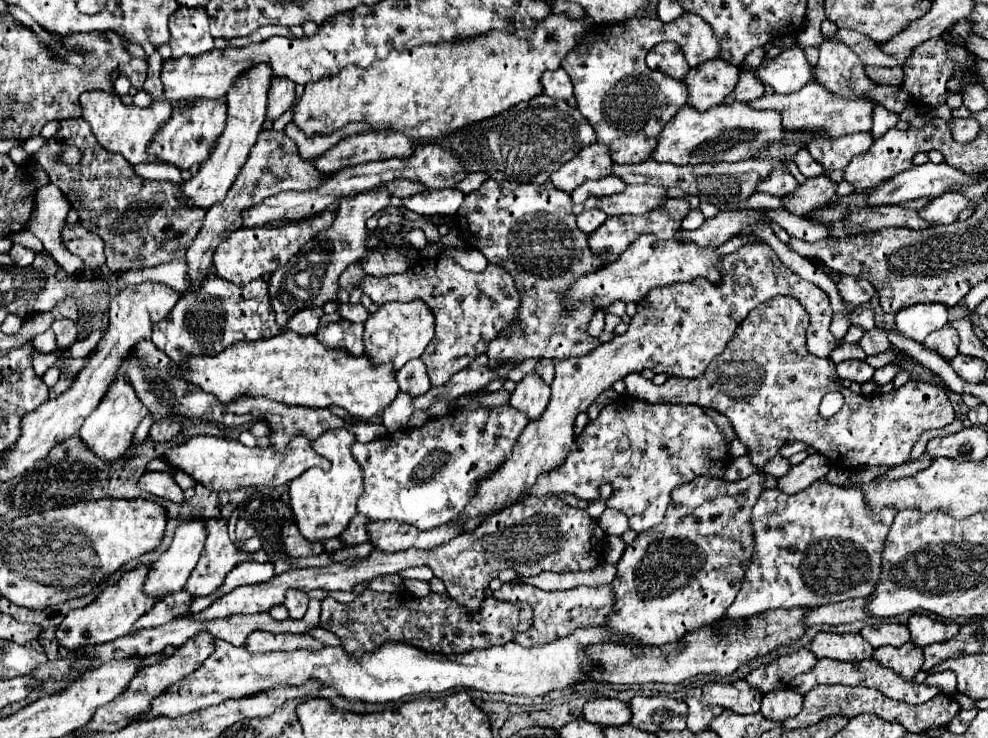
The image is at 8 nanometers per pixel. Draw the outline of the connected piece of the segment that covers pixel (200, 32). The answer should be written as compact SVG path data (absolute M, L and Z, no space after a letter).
M179 6L169 18L169 34L173 58L181 58L185 54L197 56L215 48L205 8Z

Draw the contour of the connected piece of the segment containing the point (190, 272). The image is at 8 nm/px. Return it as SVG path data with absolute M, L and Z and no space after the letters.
M261 130L245 166L241 168L241 174L229 188L227 198L207 212L203 228L199 230L197 238L187 250L187 278L191 282L189 290L197 292L201 288L203 278L209 276L209 268L211 268L211 260L213 260L213 252L217 244L229 238L233 230L241 228L241 214L245 208L285 190L315 190L317 186L321 186L323 180L325 180L325 174L315 170L313 164L307 164L305 160L301 160L301 156L297 154L297 146L293 144L289 136L275 130Z

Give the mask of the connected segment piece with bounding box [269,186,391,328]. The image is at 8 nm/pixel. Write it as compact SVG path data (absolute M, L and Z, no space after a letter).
M373 188L363 194L357 194L355 198L341 198L335 210L335 220L333 224L323 232L317 234L303 250L301 254L295 256L293 262L281 266L281 270L275 270L269 280L269 298L271 298L271 308L275 312L277 324L283 328L293 314L305 308L313 306L323 306L325 302L337 302L339 294L339 276L343 270L359 262L359 258L371 250L369 248L369 230L367 230L367 220L381 214L389 206L391 196L387 190Z

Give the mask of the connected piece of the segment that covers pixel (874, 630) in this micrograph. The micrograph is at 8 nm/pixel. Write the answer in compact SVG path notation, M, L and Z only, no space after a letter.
M867 624L859 634L873 648L881 648L881 646L899 648L905 642L909 642L909 630L905 624Z

